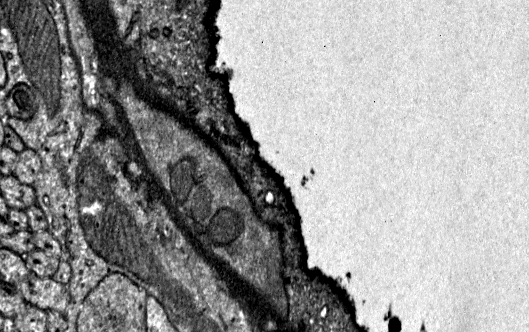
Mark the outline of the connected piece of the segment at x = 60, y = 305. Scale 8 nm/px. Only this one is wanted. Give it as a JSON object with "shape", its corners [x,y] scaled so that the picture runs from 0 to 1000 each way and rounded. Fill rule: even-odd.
{"shape":[[[55,825],[34,858],[51,916],[72,925],[78,934],[102,934],[121,949],[132,904],[125,858],[104,846],[98,834],[79,837]]]}

